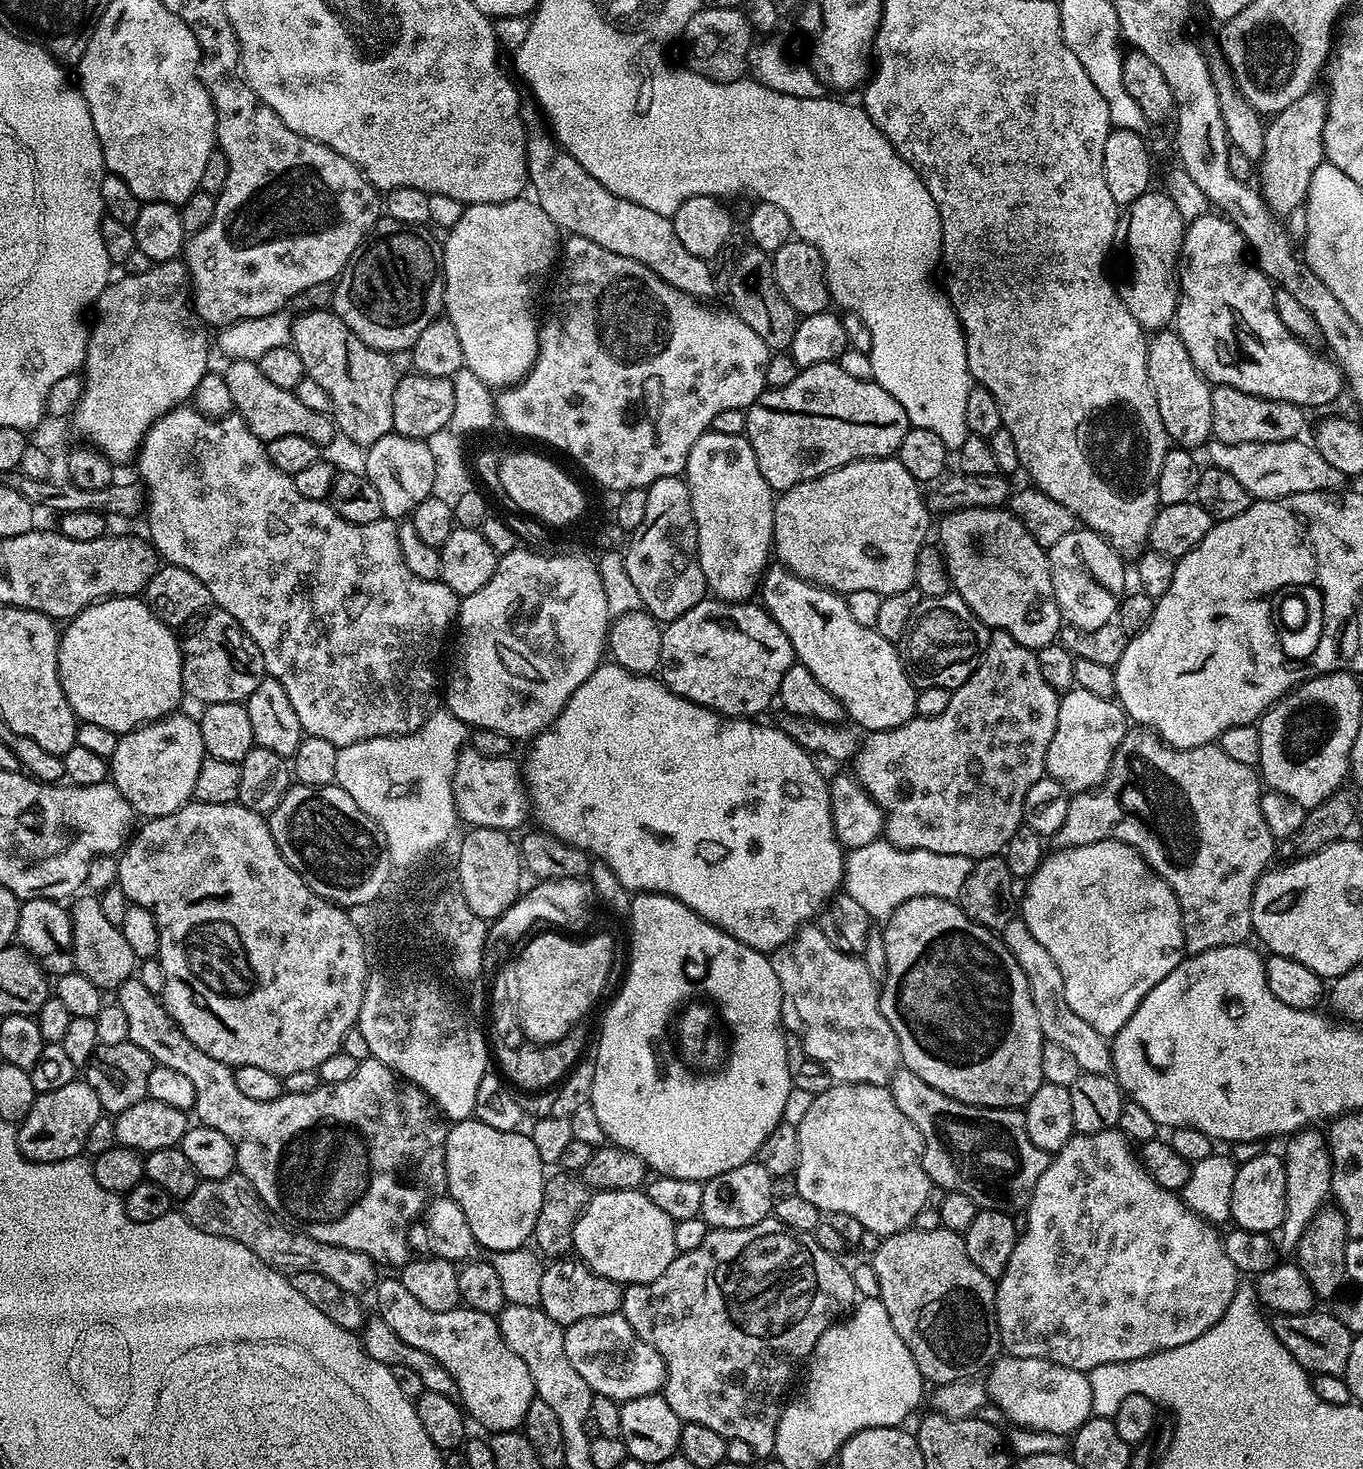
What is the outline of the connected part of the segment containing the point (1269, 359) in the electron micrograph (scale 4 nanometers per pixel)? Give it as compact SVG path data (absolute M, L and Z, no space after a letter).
M1207 212L1189 221L1185 227L1184 245L1180 248L1180 301L1176 307L1174 331L1186 345L1190 362L1194 362L1205 380L1216 386L1230 386L1234 390L1242 390L1267 400L1285 400L1308 410L1334 403L1340 391L1343 393L1346 388L1340 365L1331 358L1323 360L1316 356L1320 354L1294 338L1290 330L1282 326L1282 318L1278 318L1278 310L1274 306L1276 292L1272 281L1246 255L1246 241L1241 232L1227 217L1213 214Z

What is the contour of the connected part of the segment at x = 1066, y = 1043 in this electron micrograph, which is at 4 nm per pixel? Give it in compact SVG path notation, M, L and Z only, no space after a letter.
M1023 919L1013 920L1002 929L1004 945L1010 950L1014 962L1026 974L1026 982L1030 986L1030 998L1034 998L1034 1010L1038 1010L1038 1026L1042 1026L1042 1034L1045 1041L1050 1044L1062 1046L1077 1060L1081 1072L1090 1074L1108 1074L1112 1071L1112 1053L1109 1041L1094 1026L1082 1022L1074 1010L1066 1002L1066 986L1062 986L1062 973L1058 971L1058 965L1054 958L1050 958L1038 938L1030 934L1030 930L1024 925Z

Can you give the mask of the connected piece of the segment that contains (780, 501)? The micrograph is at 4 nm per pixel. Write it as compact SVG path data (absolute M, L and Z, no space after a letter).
M881 458L878 460L855 460L846 466L836 468L832 472L822 474L813 480L802 482L793 488L787 488L785 492L779 493L774 500L774 534L772 535L772 546L774 556L783 567L792 572L798 578L808 580L812 584L818 584L821 588L829 588L837 594L847 594L854 590L874 590L879 596L893 596L902 590L913 587L916 582L916 563L921 548L925 547L924 535L928 532L928 512L930 504L920 493L921 485L912 477L910 470L902 466L899 458Z

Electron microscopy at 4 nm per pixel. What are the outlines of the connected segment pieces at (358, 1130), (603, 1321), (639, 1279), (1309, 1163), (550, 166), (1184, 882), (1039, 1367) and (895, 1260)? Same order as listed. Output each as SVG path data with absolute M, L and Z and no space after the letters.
M139 978L122 981L119 988L115 989L114 1000L115 1003L122 1006L122 1011L126 1014L126 1022L130 1025L128 1039L132 1041L132 1044L142 1046L142 1050L146 1050L146 1054L150 1054L150 1058L156 1064L170 1066L170 1070L178 1070L178 1074L190 1078L196 1099L195 1119L201 1124L226 1134L226 1138L230 1138L230 1142L236 1151L236 1167L239 1175L250 1181L252 1189L260 1195L260 1200L271 1212L276 1213L281 1218L287 1218L289 1221L297 1220L298 1223L304 1224L300 1226L302 1226L305 1236L330 1246L342 1246L346 1250L358 1250L375 1260L377 1265L389 1264L393 1270L396 1270L408 1263L410 1259L408 1246L410 1226L421 1219L422 1213L428 1207L428 1201L445 1187L444 1143L449 1129L440 1109L433 1104L431 1098L417 1084L403 1078L398 1079L391 1068L382 1062L369 1058L360 1061L358 1070L354 1070L354 1075L351 1078L346 1078L346 1082L321 1084L319 1088L310 1090L310 1094L285 1094L278 1097L274 1102L253 1102L250 1098L246 1098L246 1094L242 1094L242 1090L238 1090L238 1085L234 1082L233 1069L229 1065L218 1062L218 1058L210 1058L210 1054L198 1050L198 1046L194 1046L194 1042L190 1042L190 1038L186 1038L186 1034L182 1034L182 1030L176 1025L174 1018L165 1010L161 997L150 994L150 990L146 990L146 986L142 986Z
M620 1312L602 1314L598 1318L582 1318L582 1322L574 1322L564 1329L564 1345L566 1358L570 1358L570 1366L586 1378L586 1382L597 1396L605 1396L617 1402L657 1395L663 1389L666 1378L666 1366L662 1362L662 1354L654 1350L626 1322Z
M643 1191L596 1192L589 1195L588 1205L576 1220L572 1247L590 1270L621 1286L649 1284L678 1255L674 1246L675 1225L676 1221L658 1210Z
M1309 1126L1287 1137L1282 1159L1286 1166L1286 1214L1282 1226L1274 1233L1276 1247L1281 1253L1295 1253L1302 1234L1310 1226L1314 1214L1325 1207L1332 1191L1332 1159L1328 1153L1328 1141L1319 1127Z
M529 127L526 132L528 184L536 191L534 199L542 206L542 210L546 210L550 222L554 222L561 233L590 238L590 242L598 242L602 250L610 250L614 254L622 254L622 258L634 258L634 262L642 262L650 270L654 270L658 278L662 278L679 292L684 292L701 302L711 301L711 296L718 291L713 265L690 254L690 250L686 250L686 246L678 242L678 234L674 234L671 219L662 214L654 214L654 210L646 210L646 206L638 206L626 198L617 198L610 190L606 190L606 186L602 186L602 182L598 182L598 178L586 174L586 170L582 170L580 163L571 154L565 152L543 127L541 128Z
M1143 726L1129 727L1128 733L1122 738L1114 758L1110 762L1110 770L1106 778L1098 788L1086 792L1075 793L1069 799L1066 818L1059 827L1054 837L1055 847L1073 848L1074 846L1090 846L1094 842L1103 840L1117 840L1126 846L1133 848L1142 859L1174 890L1174 894L1180 903L1182 910L1182 922L1184 923L1184 947L1189 953L1195 954L1214 950L1218 946L1234 946L1243 944L1253 935L1252 930L1252 895L1256 884L1265 872L1269 871L1274 857L1278 852L1278 841L1270 834L1270 826L1266 826L1266 818L1262 818L1260 809L1260 793L1262 791L1262 780L1257 769L1250 764L1237 762L1234 758L1228 757L1224 751L1215 743L1203 744L1197 748L1172 748L1165 744L1159 736L1150 728Z
M1004 1354L987 1369L986 1375L989 1401L1001 1408L1017 1428L1052 1432L1064 1438L1078 1431L1093 1415L1094 1401L1086 1372L1053 1364L1050 1360Z
M913 1226L902 1232L895 1232L893 1236L885 1236L879 1241L876 1253L872 1256L872 1272L876 1275L878 1298L886 1306L886 1314L890 1314L890 1322L894 1322L894 1330L898 1330L898 1338L906 1342L906 1350L914 1358L918 1370L929 1385L949 1384L955 1380L967 1380L977 1375L976 1371L987 1369L1001 1355L1000 1331L996 1321L996 1286L993 1277L982 1274L974 1262L970 1262L970 1254L966 1254L963 1235L949 1228L933 1226L933 1228L919 1228Z

